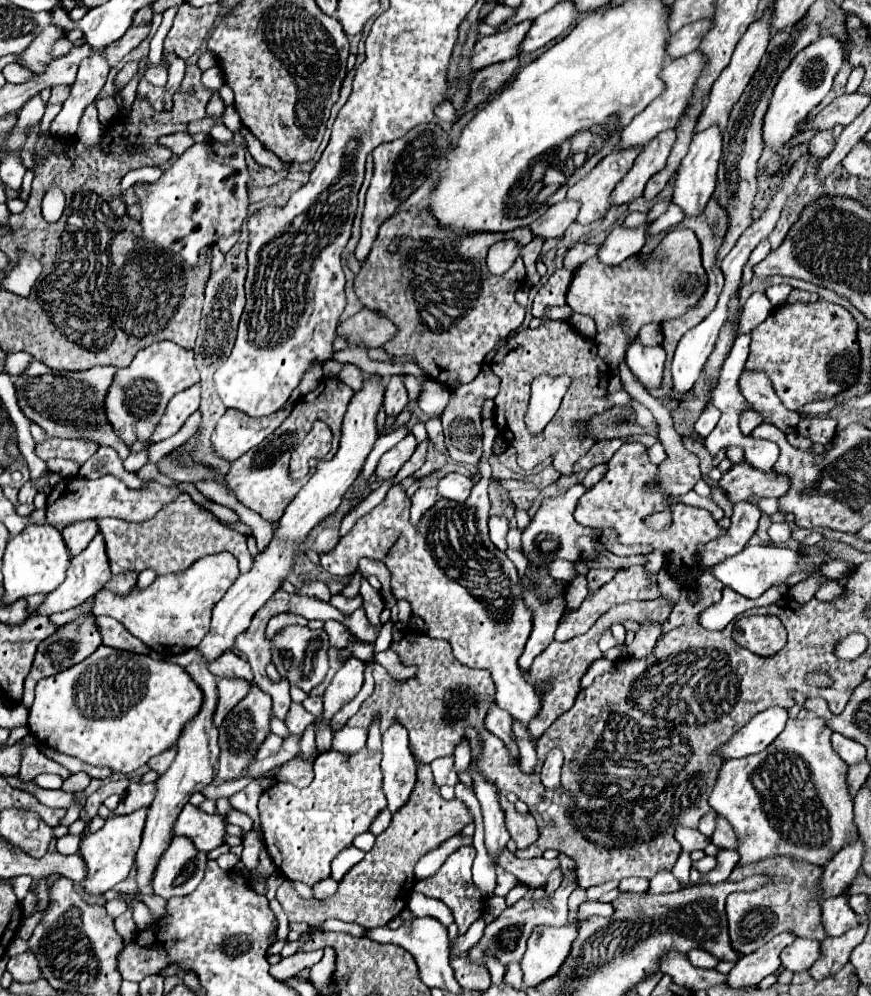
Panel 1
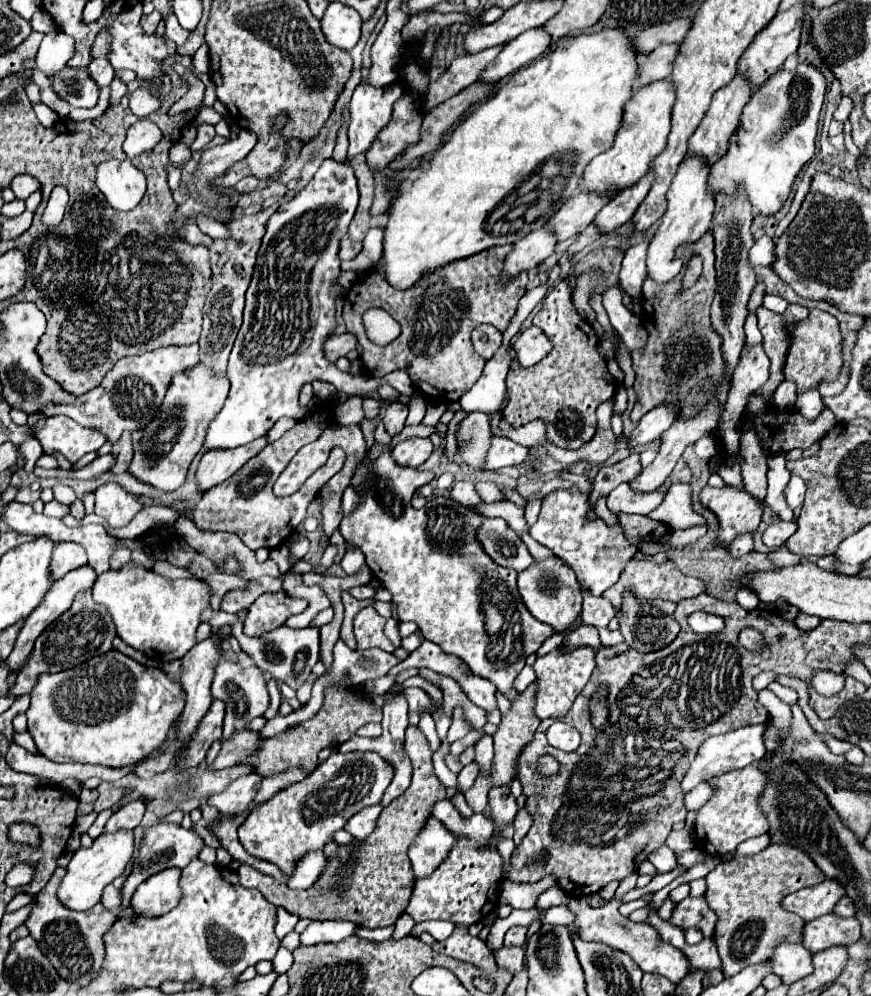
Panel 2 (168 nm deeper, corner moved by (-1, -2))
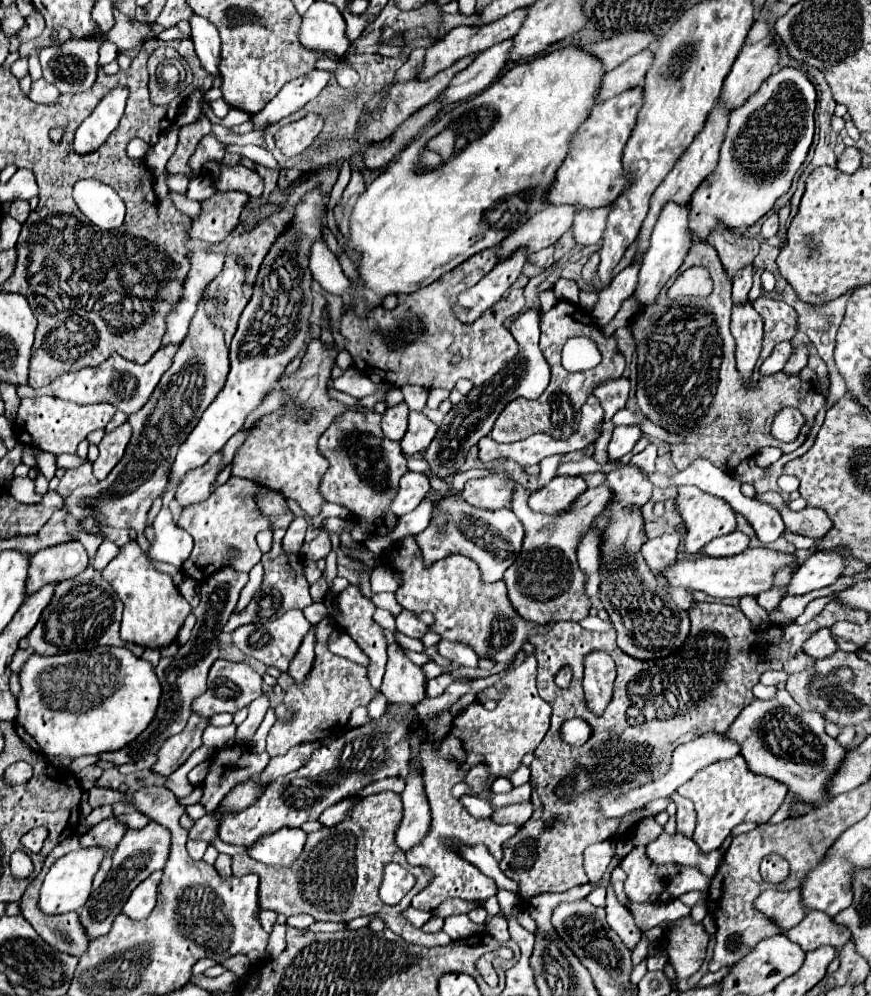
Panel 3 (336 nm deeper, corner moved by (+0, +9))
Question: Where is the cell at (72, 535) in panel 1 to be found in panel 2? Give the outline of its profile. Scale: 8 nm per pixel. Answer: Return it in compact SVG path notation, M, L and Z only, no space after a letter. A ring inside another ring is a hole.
M71 542L59 544L59 546L55 546L53 556L51 556L51 564L49 564L51 580L59 580L67 572L77 570L85 564L87 564L87 554L83 552L83 548L79 548L77 544L71 544Z

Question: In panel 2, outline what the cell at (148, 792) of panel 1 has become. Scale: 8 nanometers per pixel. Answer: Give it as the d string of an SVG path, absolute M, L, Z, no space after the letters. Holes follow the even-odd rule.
M141 800L127 802L109 818L103 832L113 834L113 832L119 832L119 830L135 830L139 826L143 814L145 814L145 802L141 802Z

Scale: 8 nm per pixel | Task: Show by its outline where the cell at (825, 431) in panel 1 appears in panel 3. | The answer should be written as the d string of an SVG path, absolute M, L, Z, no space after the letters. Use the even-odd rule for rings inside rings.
M706 241L692 245L678 273L692 265L710 271L714 289L708 297L668 299L666 289L662 289L658 301L638 313L630 325L638 353L638 409L652 423L686 437L684 443L672 445L672 461L678 471L702 457L720 469L726 467L726 473L734 473L734 467L742 459L754 457L756 451L766 445L780 447L784 453L798 449L810 433L816 413L826 407L828 399L820 395L812 383L800 381L799 375L790 377L776 373L764 376L760 375L759 369L776 343L794 337L798 331L798 313L788 303L769 300L763 295L752 303L764 321L764 343L754 368L754 385L744 385L734 365L734 339L730 335L732 281L720 265L716 249ZM786 407L798 409L806 419L792 443L782 443L770 433L776 413Z

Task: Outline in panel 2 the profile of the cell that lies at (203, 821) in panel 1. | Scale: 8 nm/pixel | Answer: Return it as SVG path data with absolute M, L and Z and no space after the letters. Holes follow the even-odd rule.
M155 824L143 832L141 844L139 844L139 856L133 860L131 874L127 876L123 888L121 888L121 908L127 908L131 904L131 896L137 890L141 882L145 882L149 876L165 870L165 868L185 868L189 860L193 860L203 846L203 840L187 828L181 828L179 824Z

